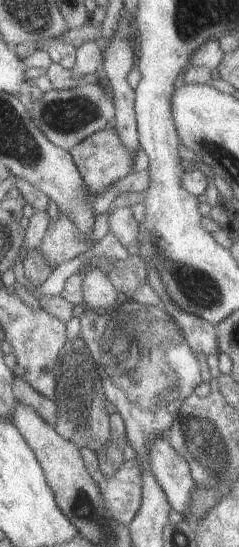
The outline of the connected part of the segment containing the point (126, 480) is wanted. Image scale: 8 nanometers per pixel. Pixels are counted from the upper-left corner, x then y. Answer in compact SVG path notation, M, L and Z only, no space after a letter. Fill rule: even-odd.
M80 448L86 472L94 480L104 510L120 524L128 524L142 502L142 462L138 458L124 460L124 464L112 474L106 476L98 468L98 456L90 448Z

